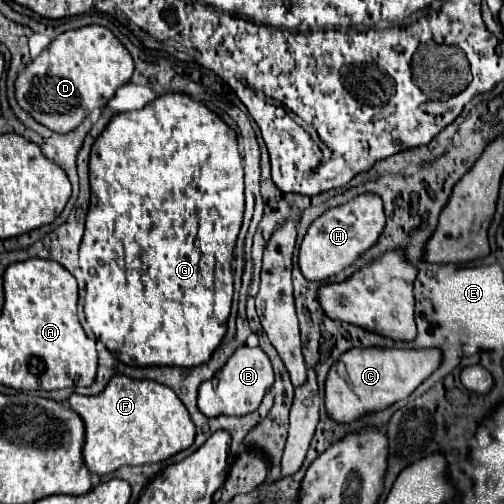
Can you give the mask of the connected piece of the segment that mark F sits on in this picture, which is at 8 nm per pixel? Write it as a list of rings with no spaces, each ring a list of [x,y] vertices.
[[[114,375],[106,389],[98,395],[76,395],[68,399],[86,427],[84,463],[96,475],[106,475],[122,465],[148,465],[164,461],[194,443],[194,423],[184,403],[162,383],[138,381],[124,375]]]

